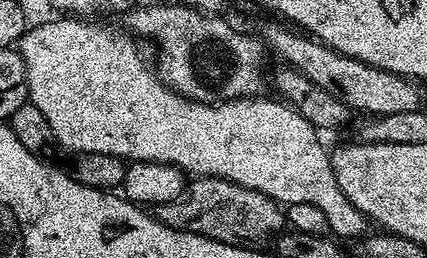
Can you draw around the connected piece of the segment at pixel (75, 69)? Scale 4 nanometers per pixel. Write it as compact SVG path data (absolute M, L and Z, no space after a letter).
M85 18L57 19L61 20L49 20L46 24L35 25L34 28L32 25L19 41L19 51L27 66L29 100L37 107L39 114L43 114L43 118L47 118L47 126L54 141L58 140L63 147L70 148L71 151L78 152L78 154L94 152L95 154L111 154L126 162L150 160L160 164L174 164L176 168L180 168L186 174L194 172L192 175L197 178L214 176L220 180L230 180L244 188L254 188L263 194L267 194L281 206L288 206L295 202L307 202L310 206L319 206L319 210L323 210L323 214L327 214L327 226L330 233L337 238L345 238L341 236L361 238L370 231L370 221L359 210L355 210L355 206L351 206L351 198L347 194L343 194L343 190L339 190L339 182L333 169L330 149L328 147L325 149L321 145L321 140L317 137L320 136L318 129L309 124L307 118L303 118L303 114L299 114L294 108L289 107L288 104L277 98L272 98L273 100L261 100L262 98L226 100L214 105L201 104L197 100L187 100L179 93L174 92L156 71L149 72L149 64L145 61L140 46L136 44L138 41L132 35L129 35L130 37L120 36L119 33L112 32L111 29L104 28L101 24L88 24L85 21L88 19Z

